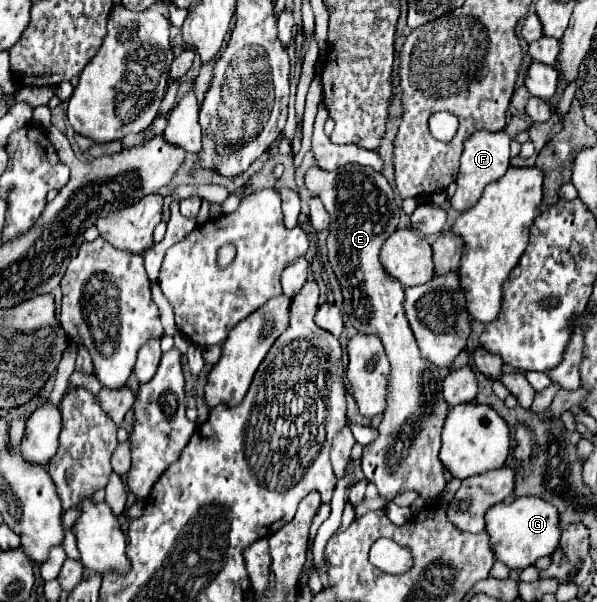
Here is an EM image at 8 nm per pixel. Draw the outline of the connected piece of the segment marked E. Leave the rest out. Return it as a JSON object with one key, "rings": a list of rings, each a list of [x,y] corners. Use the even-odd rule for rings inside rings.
{"rings":[[[317,167],[307,169],[305,173],[305,187],[313,197],[319,197],[325,205],[327,213],[333,219],[333,231],[329,231],[327,249],[329,249],[329,263],[333,265],[333,271],[341,283],[343,289],[343,313],[347,321],[359,331],[359,333],[377,333],[381,341],[385,343],[385,351],[391,361],[391,393],[389,403],[383,413],[383,421],[379,425],[379,437],[365,445],[361,467],[367,477],[367,481],[377,485],[377,491],[385,503],[391,503],[395,495],[405,491],[419,491],[427,489],[427,501],[439,499],[441,491],[445,489],[443,479],[443,465],[439,461],[439,449],[441,449],[441,429],[449,411],[449,405],[445,403],[445,397],[441,393],[441,375],[437,367],[431,363],[425,363],[425,359],[419,353],[415,335],[411,331],[411,325],[405,315],[405,291],[397,279],[391,279],[385,271],[385,267],[379,261],[379,251],[383,241],[397,229],[401,209],[395,201],[395,191],[391,183],[383,177],[383,173],[373,171],[371,167],[349,167],[349,171],[337,169],[337,171],[323,171]]]}

